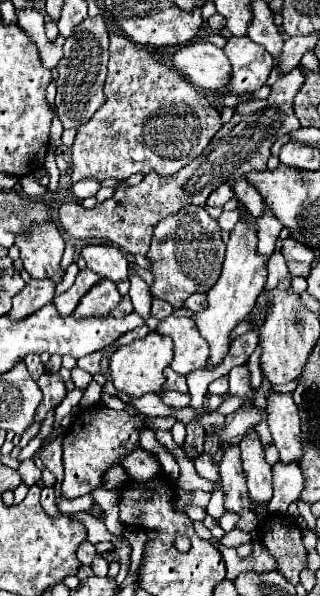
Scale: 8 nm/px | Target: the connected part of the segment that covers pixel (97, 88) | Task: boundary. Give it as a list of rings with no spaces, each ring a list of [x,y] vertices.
[[[101,16],[83,20],[75,36],[65,42],[65,56],[57,64],[59,82],[57,82],[57,114],[63,122],[63,128],[79,128],[87,122],[101,106],[103,106],[103,82],[107,76],[107,60],[109,60],[109,36],[107,26]]]

